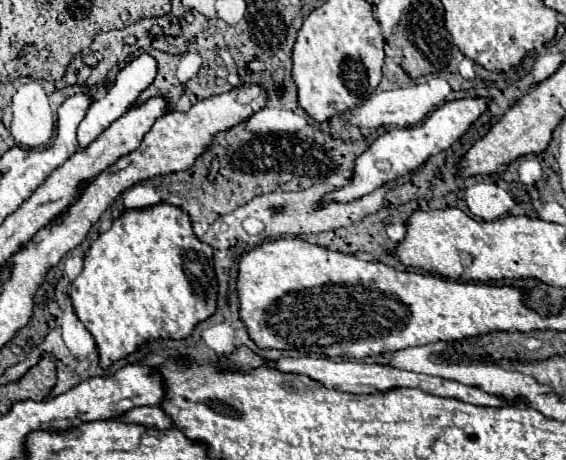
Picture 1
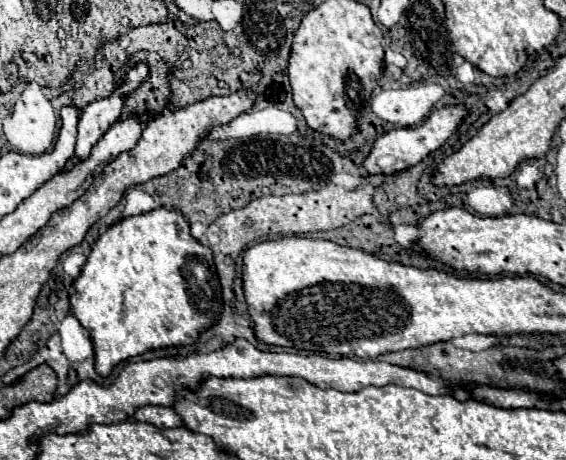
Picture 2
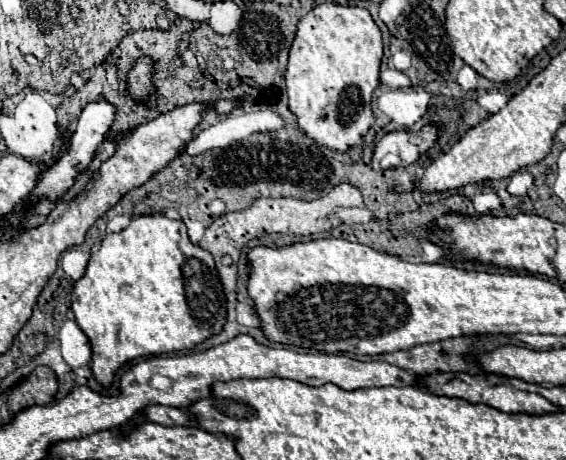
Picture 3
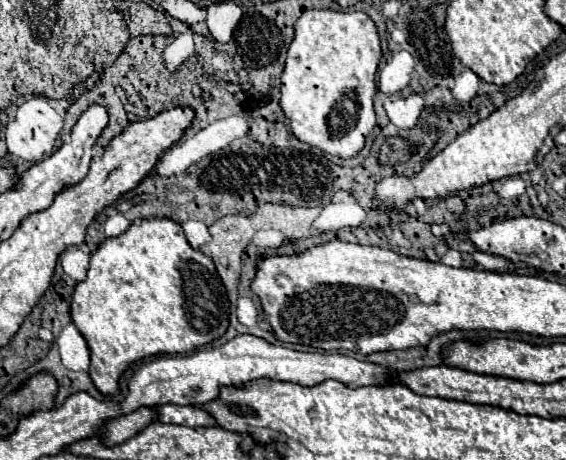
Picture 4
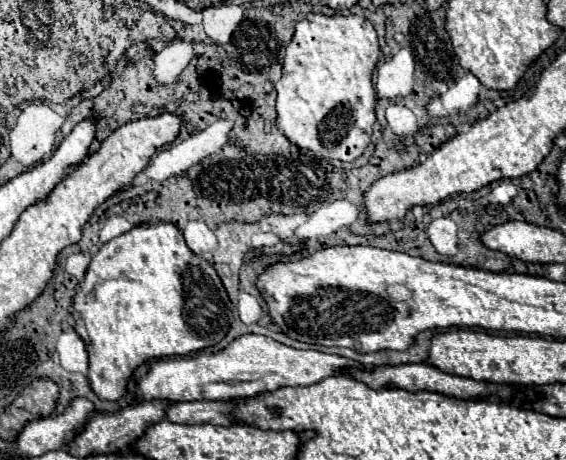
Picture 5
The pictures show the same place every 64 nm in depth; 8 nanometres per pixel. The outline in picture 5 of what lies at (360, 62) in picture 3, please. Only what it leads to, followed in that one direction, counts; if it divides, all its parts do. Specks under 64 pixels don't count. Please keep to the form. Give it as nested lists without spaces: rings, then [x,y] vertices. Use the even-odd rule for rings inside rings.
[[[308,14],[304,20],[296,24],[296,32],[292,42],[286,48],[286,58],[282,66],[282,78],[276,82],[276,110],[278,110],[278,128],[298,146],[312,150],[320,158],[328,160],[356,160],[366,146],[370,144],[372,126],[376,122],[374,104],[376,90],[372,84],[372,72],[380,58],[380,46],[376,38],[376,30],[370,20],[364,16],[324,16],[324,14]]]

